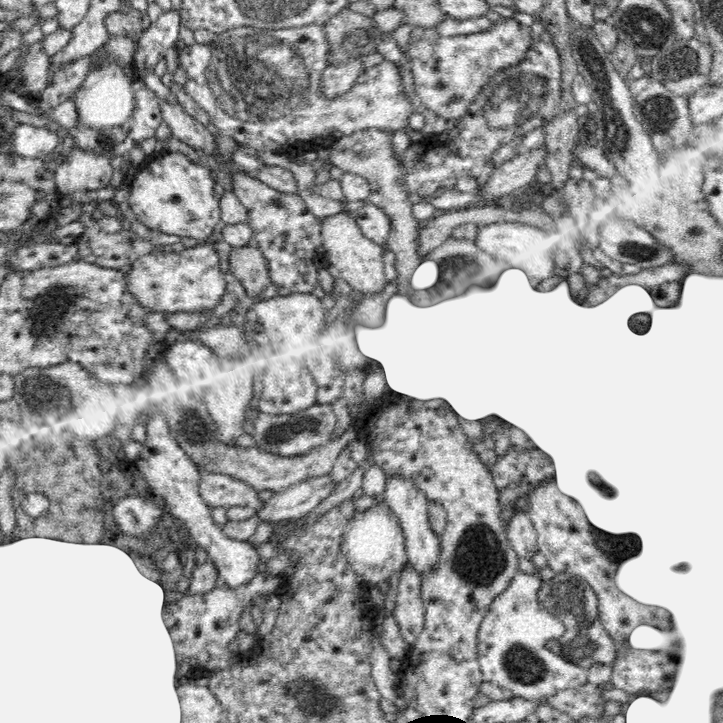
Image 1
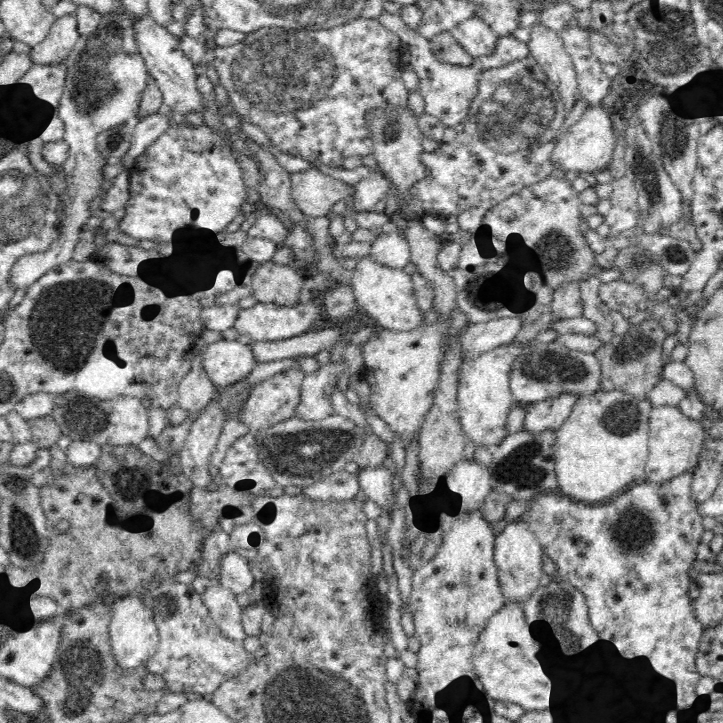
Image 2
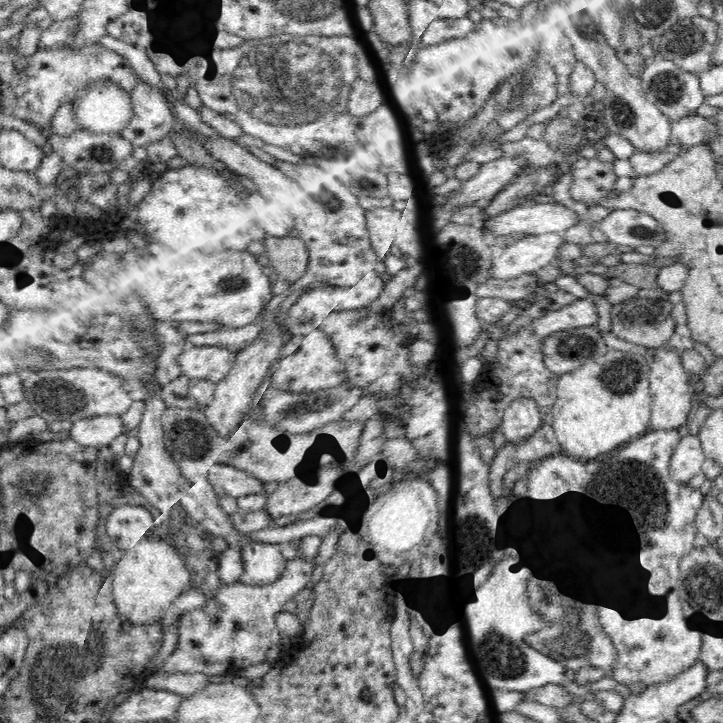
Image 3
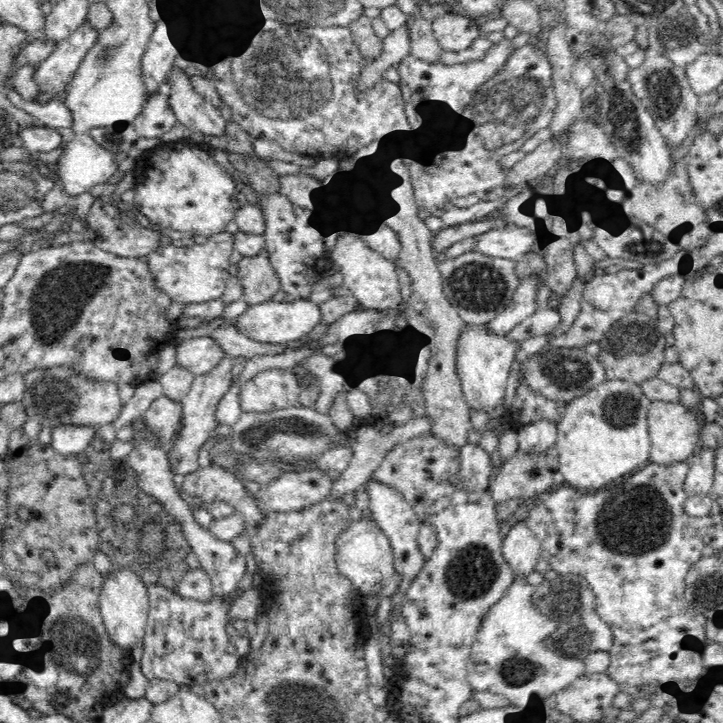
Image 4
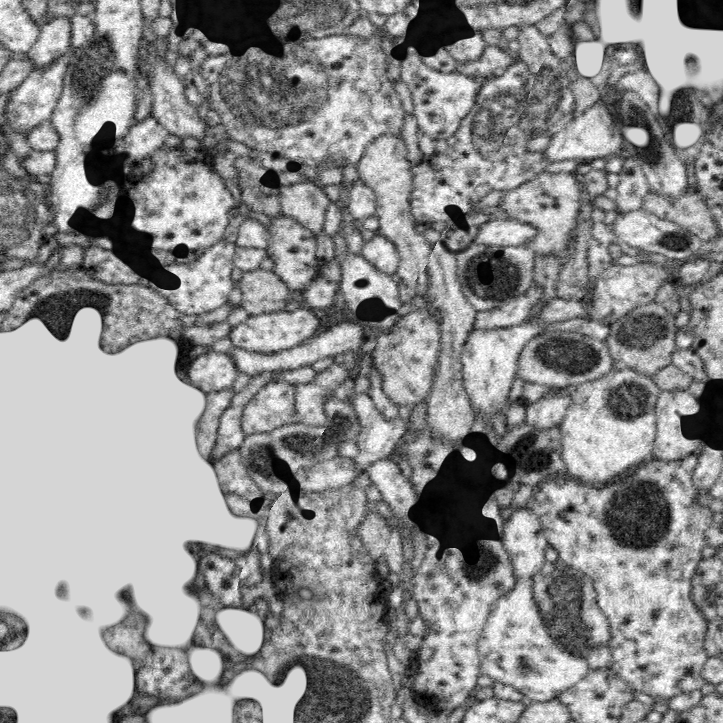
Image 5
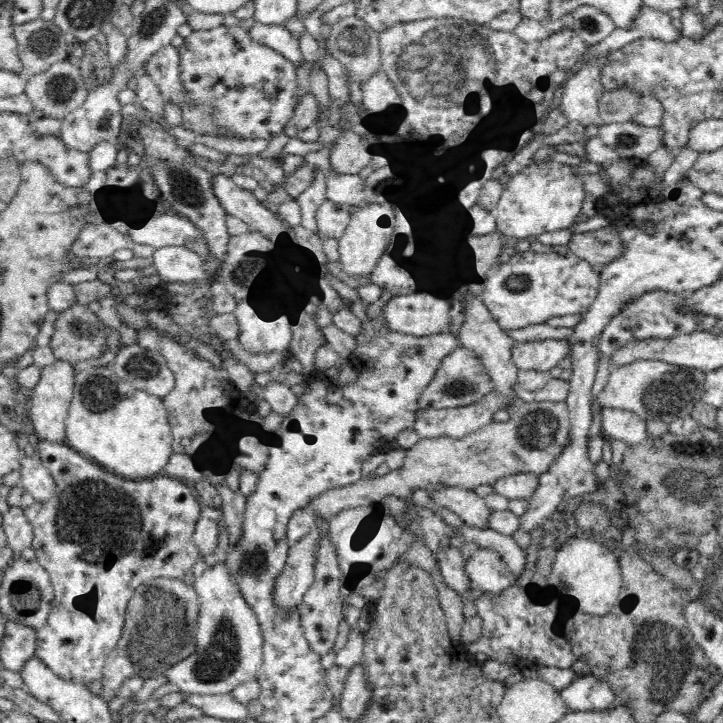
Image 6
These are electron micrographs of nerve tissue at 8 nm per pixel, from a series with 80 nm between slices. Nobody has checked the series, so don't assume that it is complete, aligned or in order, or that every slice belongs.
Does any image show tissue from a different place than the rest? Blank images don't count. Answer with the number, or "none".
none

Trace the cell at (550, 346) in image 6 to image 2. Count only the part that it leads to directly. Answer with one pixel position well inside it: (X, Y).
(228, 361)

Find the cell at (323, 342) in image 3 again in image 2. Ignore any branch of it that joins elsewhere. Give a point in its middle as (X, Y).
(275, 401)

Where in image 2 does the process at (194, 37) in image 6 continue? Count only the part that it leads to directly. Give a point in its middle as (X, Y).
(448, 89)

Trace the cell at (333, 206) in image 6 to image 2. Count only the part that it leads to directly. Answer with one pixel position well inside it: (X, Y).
(392, 250)

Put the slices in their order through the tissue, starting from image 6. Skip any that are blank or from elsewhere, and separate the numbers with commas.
6, 3, 1, 4, 5, 2

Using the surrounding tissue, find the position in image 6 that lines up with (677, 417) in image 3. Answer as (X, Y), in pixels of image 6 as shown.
(42, 438)

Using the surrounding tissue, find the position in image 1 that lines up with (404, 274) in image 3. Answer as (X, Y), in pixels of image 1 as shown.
(348, 303)

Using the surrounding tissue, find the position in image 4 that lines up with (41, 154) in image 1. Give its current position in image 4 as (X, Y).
(42, 148)

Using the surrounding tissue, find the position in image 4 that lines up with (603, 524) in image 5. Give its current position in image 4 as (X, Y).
(601, 532)

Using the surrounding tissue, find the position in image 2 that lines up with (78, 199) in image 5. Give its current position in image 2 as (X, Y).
(85, 186)

